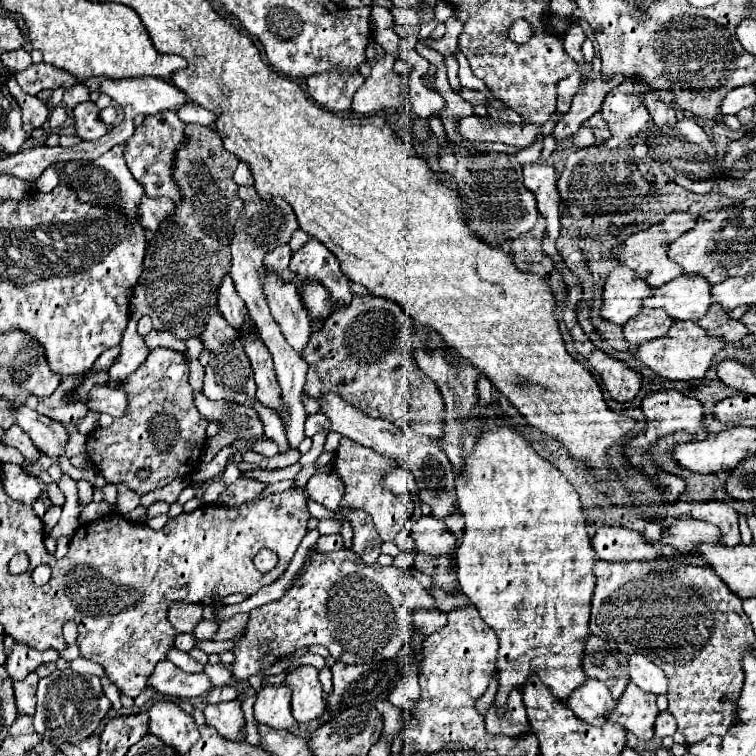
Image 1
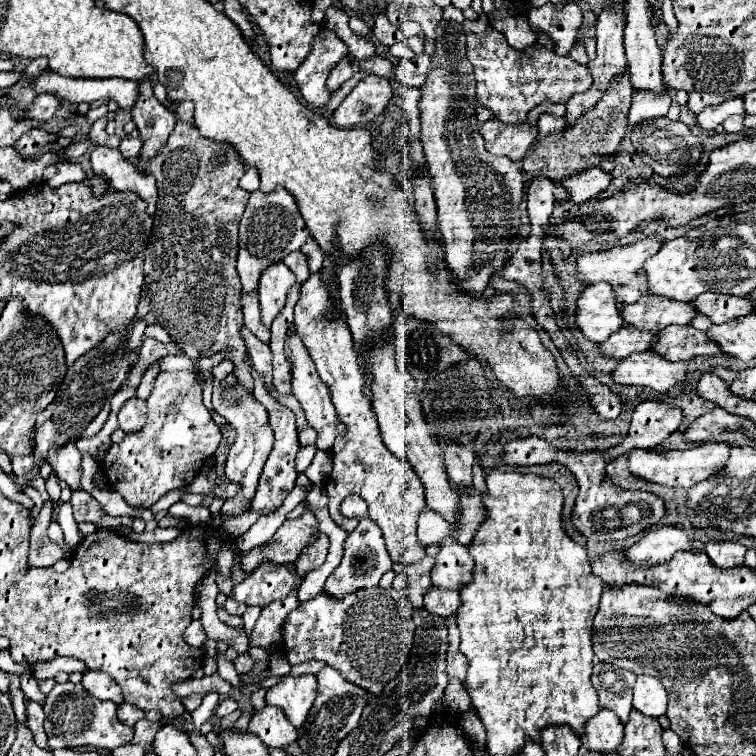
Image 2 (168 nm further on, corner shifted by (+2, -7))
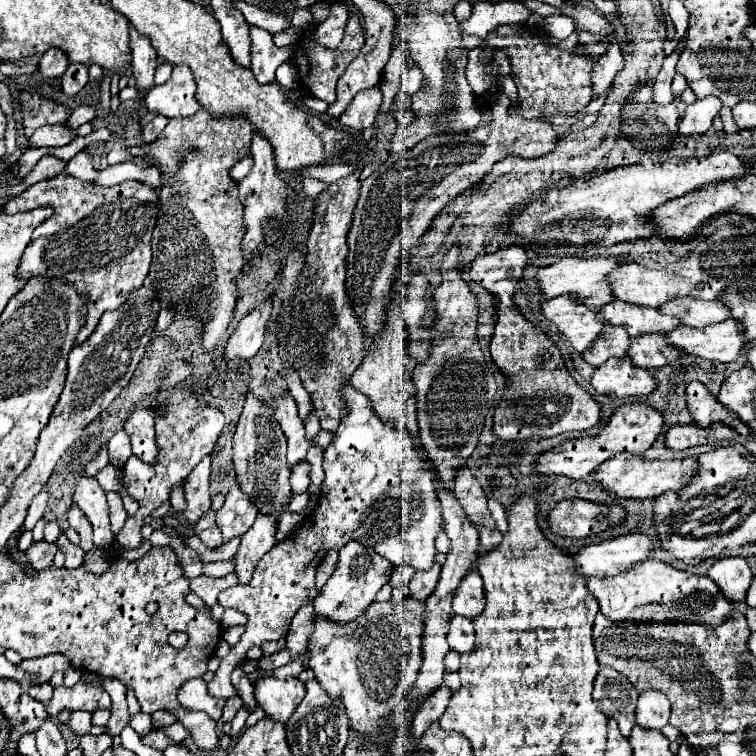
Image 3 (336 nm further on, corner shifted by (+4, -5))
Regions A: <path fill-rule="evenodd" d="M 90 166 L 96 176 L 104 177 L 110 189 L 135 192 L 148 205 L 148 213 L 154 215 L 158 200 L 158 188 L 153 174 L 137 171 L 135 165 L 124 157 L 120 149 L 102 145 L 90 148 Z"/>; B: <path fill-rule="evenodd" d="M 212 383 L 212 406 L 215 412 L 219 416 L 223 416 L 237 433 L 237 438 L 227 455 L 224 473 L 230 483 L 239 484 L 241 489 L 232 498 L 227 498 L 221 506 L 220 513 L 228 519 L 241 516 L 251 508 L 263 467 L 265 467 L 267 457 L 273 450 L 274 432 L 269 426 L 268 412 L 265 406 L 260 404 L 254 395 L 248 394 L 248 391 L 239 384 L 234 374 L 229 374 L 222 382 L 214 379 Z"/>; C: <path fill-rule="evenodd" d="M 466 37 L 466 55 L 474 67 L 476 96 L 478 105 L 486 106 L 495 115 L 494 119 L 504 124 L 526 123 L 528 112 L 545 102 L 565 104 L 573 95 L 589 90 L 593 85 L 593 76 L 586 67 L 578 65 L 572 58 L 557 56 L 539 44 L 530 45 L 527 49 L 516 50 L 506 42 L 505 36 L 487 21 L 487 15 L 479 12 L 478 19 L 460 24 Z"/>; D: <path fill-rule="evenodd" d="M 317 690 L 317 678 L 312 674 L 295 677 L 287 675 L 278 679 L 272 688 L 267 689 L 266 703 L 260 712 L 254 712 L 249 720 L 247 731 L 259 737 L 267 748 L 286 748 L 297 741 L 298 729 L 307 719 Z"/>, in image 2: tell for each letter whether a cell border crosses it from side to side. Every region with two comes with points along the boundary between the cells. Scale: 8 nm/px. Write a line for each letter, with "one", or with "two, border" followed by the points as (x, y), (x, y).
A: one
B: one
C: one
D: two, border (267, 705), (276, 705), (287, 719), (298, 728)

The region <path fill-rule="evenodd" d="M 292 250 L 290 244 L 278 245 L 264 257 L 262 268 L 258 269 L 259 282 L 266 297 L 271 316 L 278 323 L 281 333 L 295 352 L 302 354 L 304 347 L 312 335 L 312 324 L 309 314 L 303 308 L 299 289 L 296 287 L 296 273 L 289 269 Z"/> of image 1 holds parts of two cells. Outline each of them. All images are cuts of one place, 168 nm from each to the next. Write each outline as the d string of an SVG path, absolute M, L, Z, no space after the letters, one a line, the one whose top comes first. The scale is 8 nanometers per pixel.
M290 244L278 245L264 257L265 264L276 276L287 282L295 282L296 273L289 269L292 250Z
M265 264L258 269L258 278L271 316L278 323L287 343L295 352L302 354L313 330L295 282L283 281Z

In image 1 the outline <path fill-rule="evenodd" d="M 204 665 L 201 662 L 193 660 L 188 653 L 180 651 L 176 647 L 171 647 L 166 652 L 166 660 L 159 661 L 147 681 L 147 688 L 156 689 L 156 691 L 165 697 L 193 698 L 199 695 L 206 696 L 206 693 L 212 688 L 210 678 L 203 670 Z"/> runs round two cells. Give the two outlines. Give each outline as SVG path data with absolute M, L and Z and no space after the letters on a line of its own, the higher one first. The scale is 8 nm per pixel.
M171 647L167 650L166 660L171 661L173 665L179 667L181 671L185 671L185 673L204 673L204 665L201 662L193 660L188 653L180 651L176 647Z
M163 660L159 661L157 665L155 665L155 669L151 676L149 676L147 681L147 688L156 689L156 691L165 697L179 697L179 698L193 698L199 697L199 695L206 696L206 693L210 691L212 688L210 678L206 675L206 673L185 673L185 671L181 671L179 667L173 665L171 661Z

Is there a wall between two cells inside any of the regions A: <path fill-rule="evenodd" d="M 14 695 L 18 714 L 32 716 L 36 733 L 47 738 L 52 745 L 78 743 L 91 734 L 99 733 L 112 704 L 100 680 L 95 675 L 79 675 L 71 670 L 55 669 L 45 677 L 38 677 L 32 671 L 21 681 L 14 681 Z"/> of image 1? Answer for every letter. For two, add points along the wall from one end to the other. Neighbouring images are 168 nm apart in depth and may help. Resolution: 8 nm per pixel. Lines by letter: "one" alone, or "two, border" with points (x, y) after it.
A: two, border (40, 678), (37, 681), (35, 706), (32, 716)

